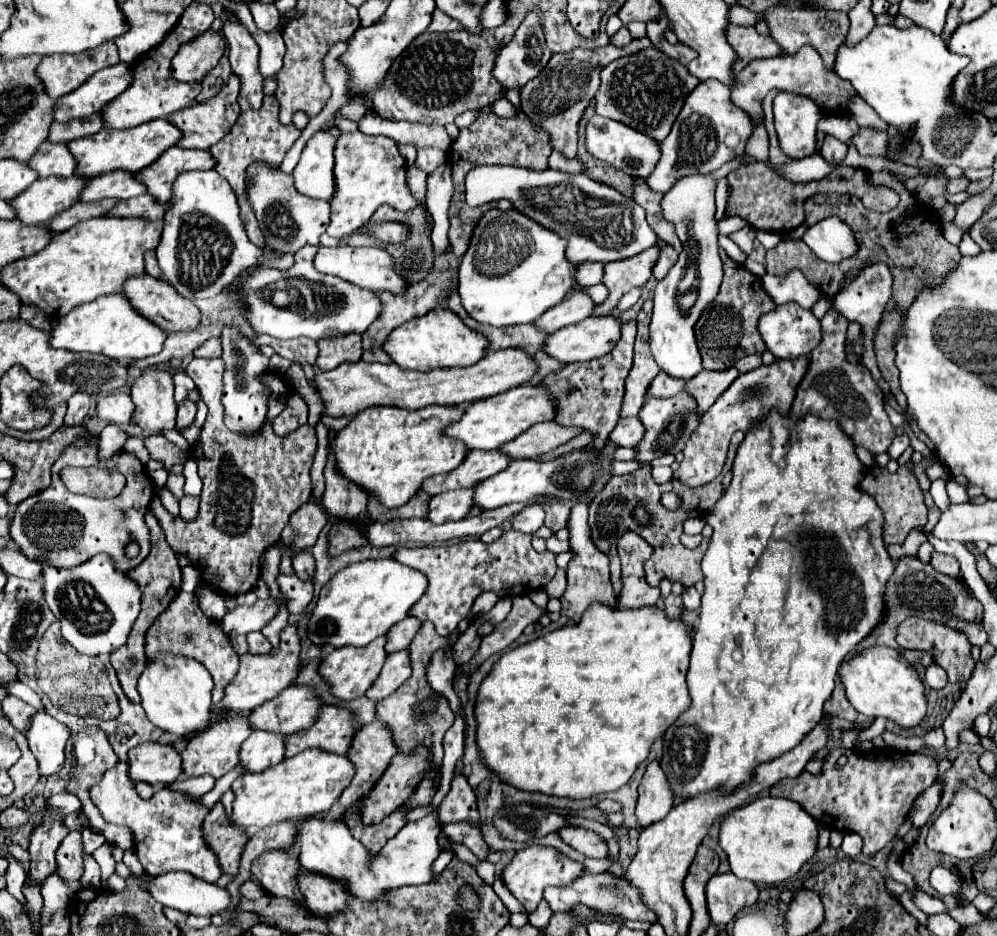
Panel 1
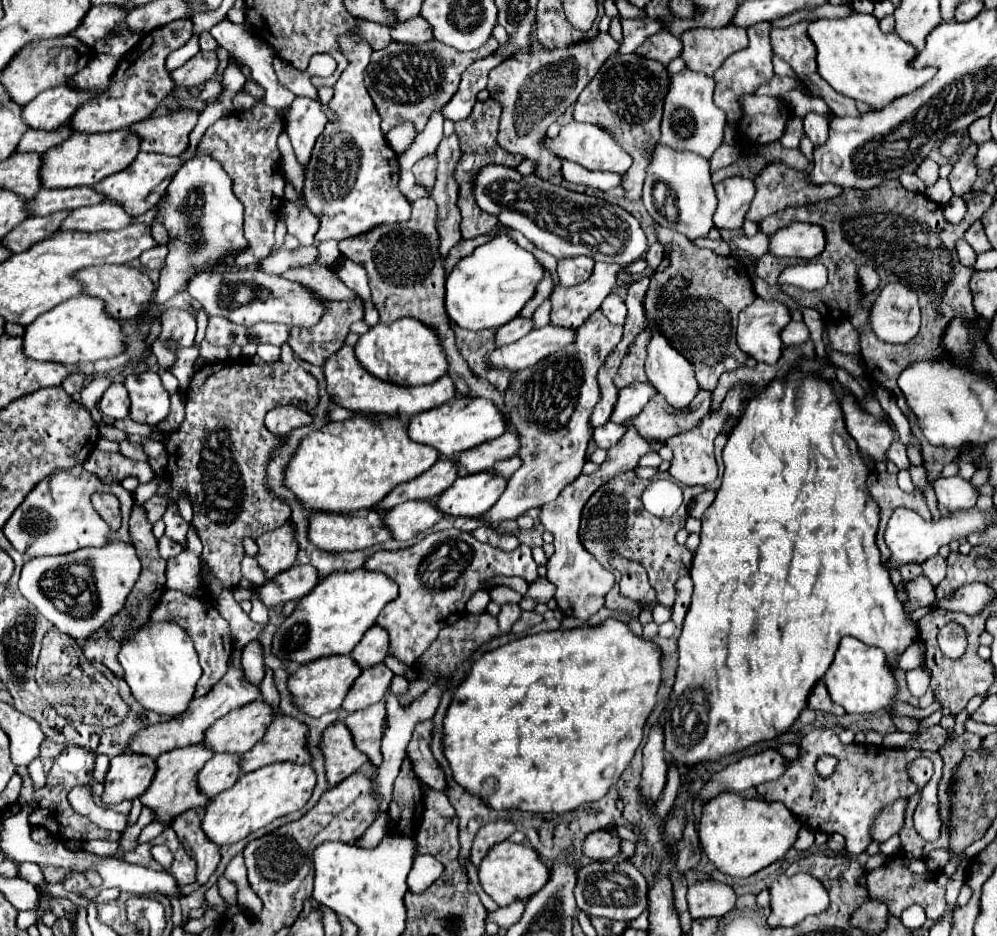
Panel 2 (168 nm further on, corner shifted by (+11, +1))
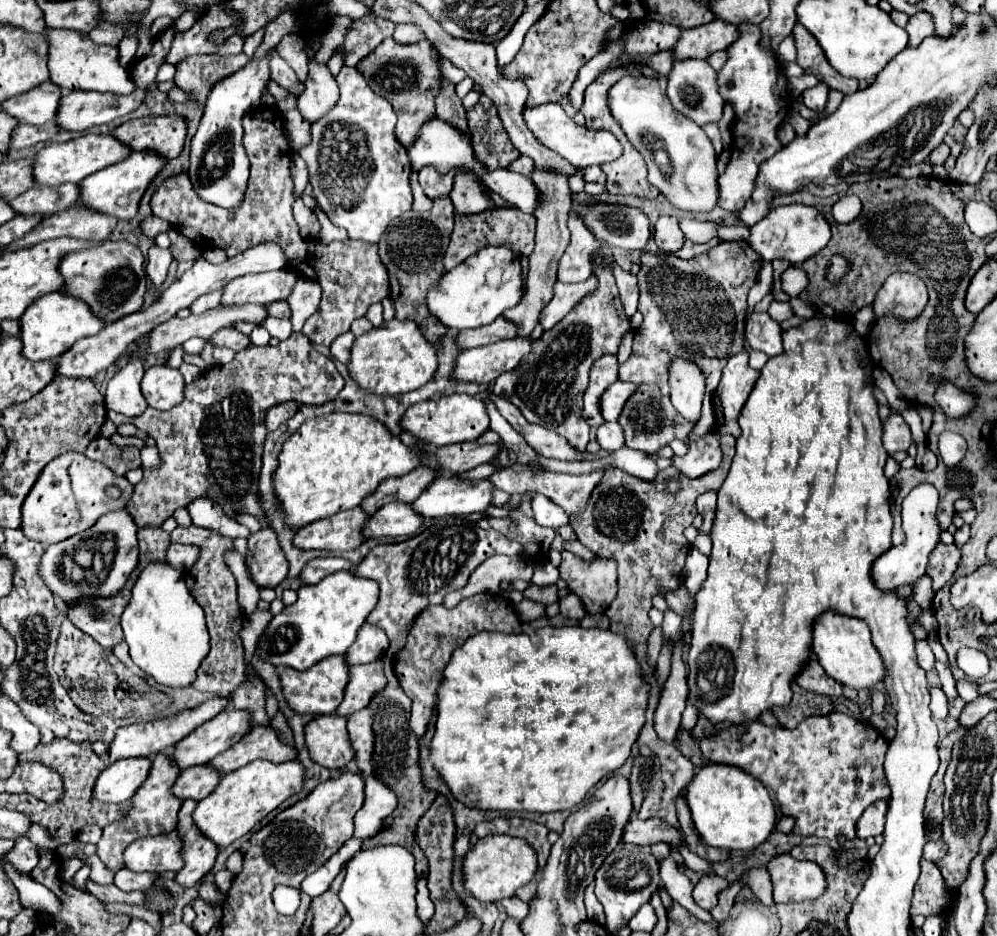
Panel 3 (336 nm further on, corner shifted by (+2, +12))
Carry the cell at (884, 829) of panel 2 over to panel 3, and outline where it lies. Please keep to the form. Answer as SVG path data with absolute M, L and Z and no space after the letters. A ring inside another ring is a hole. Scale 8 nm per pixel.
M886 801L872 803L872 807L868 807L868 811L864 811L864 815L858 819L856 837L868 839L868 837L880 835L884 831L884 815L886 815L886 811L888 811Z

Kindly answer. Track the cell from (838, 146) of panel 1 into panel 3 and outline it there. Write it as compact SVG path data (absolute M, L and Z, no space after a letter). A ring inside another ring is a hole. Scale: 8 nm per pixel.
M820 83L820 85L816 85L816 87L806 89L806 91L802 93L802 101L804 101L804 105L806 105L806 107L810 107L812 111L820 113L820 111L824 111L824 107L826 107L828 91L830 91L830 89L828 89L828 85Z

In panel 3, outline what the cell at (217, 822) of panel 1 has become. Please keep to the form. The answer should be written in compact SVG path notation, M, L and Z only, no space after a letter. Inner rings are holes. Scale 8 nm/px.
M184 801L180 807L180 821L178 821L178 837L182 839L182 849L180 855L184 859L184 867L176 873L176 881L182 887L194 887L200 883L200 879L212 871L218 847L210 841L204 839L196 831L196 825L192 823L192 811L196 807L196 801Z

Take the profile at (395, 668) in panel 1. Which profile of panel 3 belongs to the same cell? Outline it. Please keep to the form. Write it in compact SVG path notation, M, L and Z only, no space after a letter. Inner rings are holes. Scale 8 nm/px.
M380 659L374 663L368 663L368 665L350 667L348 685L344 689L344 699L338 705L336 715L348 717L348 715L364 709L368 705L368 699L372 699L372 695L376 691L380 691L380 687L384 683L386 683L386 679L384 679Z

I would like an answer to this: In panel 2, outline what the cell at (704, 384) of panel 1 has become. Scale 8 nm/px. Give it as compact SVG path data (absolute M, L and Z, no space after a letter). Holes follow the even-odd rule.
M699 388L695 400L685 408L685 410L673 410L665 400L659 398L659 394L643 408L643 412L635 418L631 418L631 422L627 422L625 426L639 426L639 430L643 430L645 438L671 438L683 430L689 430L691 426L695 426L695 422L699 422L699 418L703 418L709 410L711 410L711 390L703 390Z

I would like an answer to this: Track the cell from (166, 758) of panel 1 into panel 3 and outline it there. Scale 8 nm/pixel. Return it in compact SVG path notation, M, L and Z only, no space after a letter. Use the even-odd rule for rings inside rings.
M124 759L106 767L94 785L94 799L102 803L128 801L150 771L148 759Z

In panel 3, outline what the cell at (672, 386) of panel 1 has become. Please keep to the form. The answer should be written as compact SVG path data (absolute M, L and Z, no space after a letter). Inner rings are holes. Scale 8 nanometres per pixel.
M616 381L612 383L600 397L600 413L604 417L604 421L618 421L620 411L628 399L628 395L632 395L632 391L636 391L634 383L624 383L624 381Z

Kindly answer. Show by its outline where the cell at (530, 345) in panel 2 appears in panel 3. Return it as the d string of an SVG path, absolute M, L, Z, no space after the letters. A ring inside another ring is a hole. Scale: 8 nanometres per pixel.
M508 339L462 351L452 369L452 379L460 383L486 383L492 385L498 375L510 371L530 351L530 339Z

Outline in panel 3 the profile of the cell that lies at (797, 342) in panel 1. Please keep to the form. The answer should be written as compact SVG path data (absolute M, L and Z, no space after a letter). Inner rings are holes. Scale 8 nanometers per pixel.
M752 313L746 325L746 339L752 349L762 351L768 357L776 357L784 351L782 329L766 313Z

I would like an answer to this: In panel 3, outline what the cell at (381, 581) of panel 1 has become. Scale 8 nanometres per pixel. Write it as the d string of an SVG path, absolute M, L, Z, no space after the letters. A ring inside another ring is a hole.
M346 571L328 575L328 579L322 579L316 585L300 585L298 601L284 607L260 635L258 657L274 667L284 665L296 671L306 671L324 657L342 655L354 643L356 633L374 609L376 599L376 583Z

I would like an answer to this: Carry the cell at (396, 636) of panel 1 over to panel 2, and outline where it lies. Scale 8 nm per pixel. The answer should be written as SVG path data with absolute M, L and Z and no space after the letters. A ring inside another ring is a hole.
M375 624L367 630L367 634L361 638L361 642L355 646L351 656L359 662L361 668L373 666L375 662L383 662L389 654L389 634L383 626Z

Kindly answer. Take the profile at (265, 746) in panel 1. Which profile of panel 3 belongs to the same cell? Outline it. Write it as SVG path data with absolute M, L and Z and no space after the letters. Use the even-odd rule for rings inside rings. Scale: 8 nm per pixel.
M208 765L190 767L190 769L184 769L174 781L172 795L178 797L180 801L186 801L186 799L202 801L212 793L212 787L216 787L218 781L220 781L220 775L216 775L216 771L208 771Z

